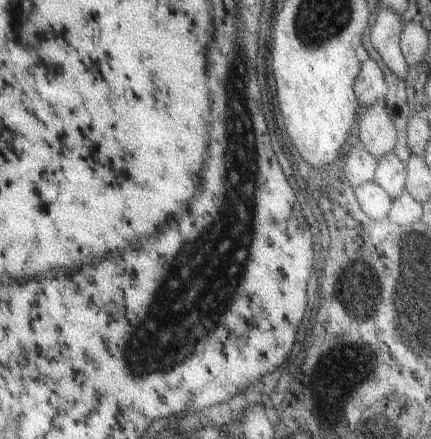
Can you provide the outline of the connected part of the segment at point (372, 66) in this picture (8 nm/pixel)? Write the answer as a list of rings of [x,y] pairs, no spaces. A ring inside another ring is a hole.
[[[367,58],[360,62],[360,71],[354,79],[352,91],[361,108],[368,107],[374,102],[384,101],[386,84],[379,63]]]

